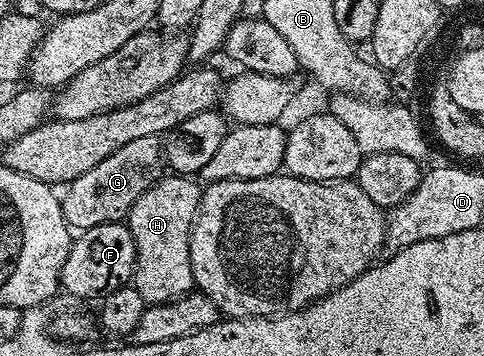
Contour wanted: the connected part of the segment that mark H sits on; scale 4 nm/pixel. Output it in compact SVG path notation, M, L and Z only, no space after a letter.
M165 175L158 179L150 189L143 191L143 195L139 195L139 199L135 199L131 207L127 224L135 239L137 252L137 269L133 273L131 284L135 291L139 291L139 295L143 295L146 306L162 305L194 292L189 240L193 230L193 220L197 217L197 208L201 202L201 191L202 186L192 176Z

